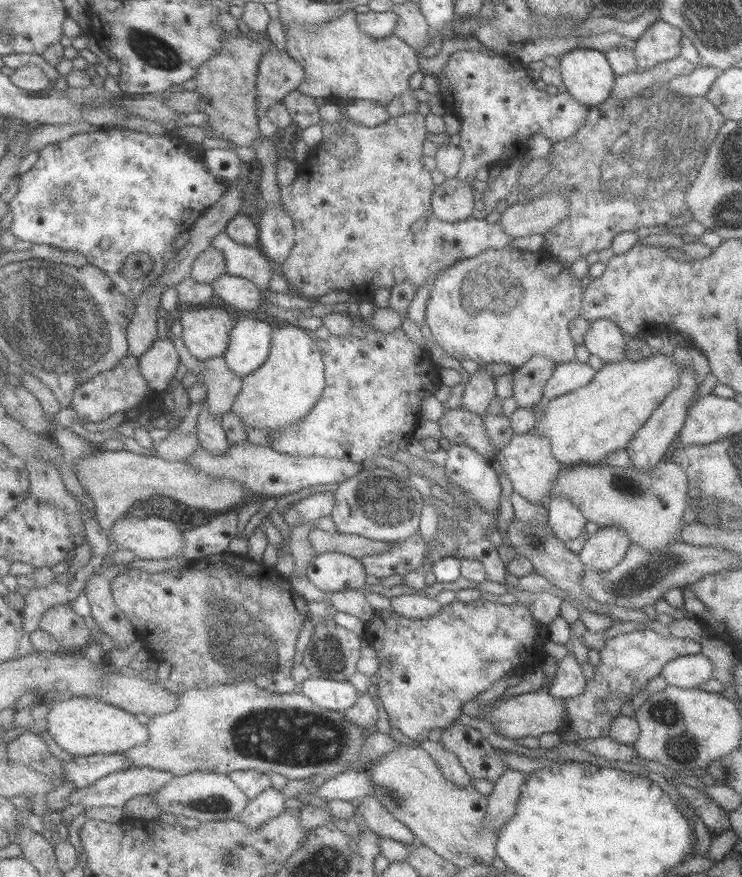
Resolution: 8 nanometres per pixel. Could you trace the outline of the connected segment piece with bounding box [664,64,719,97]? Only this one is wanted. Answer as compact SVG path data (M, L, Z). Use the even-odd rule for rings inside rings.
M701 64L695 67L689 74L685 76L677 76L672 78L664 86L679 95L706 96L711 83L717 78L719 71L709 65Z

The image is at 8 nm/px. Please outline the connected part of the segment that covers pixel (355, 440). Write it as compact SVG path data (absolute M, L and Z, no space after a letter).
M402 327L390 333L375 332L373 329L370 331L365 330L365 333L366 337L362 339L357 338L357 336L351 336L350 334L345 336L335 336L331 334L326 339L316 338L316 343L318 347L322 349L323 358L326 361L327 386L317 406L313 407L313 410L310 410L306 417L303 417L291 426L287 425L284 429L277 429L274 433L268 430L270 446L277 452L291 456L324 456L325 458L331 459L350 460L357 464L370 464L377 456L393 458L394 454L399 450L399 446L401 446L401 440L408 441L408 439L413 437L413 432L415 432L415 428L417 428L417 422L421 420L421 404L423 404L423 400L434 396L435 392L437 392L438 384L441 383L441 379L439 378L440 366L431 361L431 355L428 349L415 342L412 338L409 338L407 332L404 332Z

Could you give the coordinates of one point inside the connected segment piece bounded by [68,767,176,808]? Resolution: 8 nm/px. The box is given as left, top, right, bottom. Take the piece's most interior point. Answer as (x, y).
(117, 789)

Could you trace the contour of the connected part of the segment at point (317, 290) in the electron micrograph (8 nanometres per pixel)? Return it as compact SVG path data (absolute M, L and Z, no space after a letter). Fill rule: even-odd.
M411 113L401 117L392 117L389 121L384 124L369 127L355 120L349 119L345 124L344 131L351 136L355 136L357 140L357 146L359 146L359 151L355 157L349 157L345 159L345 162L341 162L341 159L333 159L333 156L329 156L326 152L326 146L322 146L320 149L319 159L323 162L321 164L309 164L309 174L301 174L299 180L293 184L293 186L281 187L281 200L285 205L285 210L293 217L296 226L296 244L291 251L291 256L289 259L279 267L280 273L286 278L289 285L292 286L295 292L301 292L306 297L317 299L320 296L325 296L329 294L332 290L343 289L349 293L361 292L377 292L381 287L392 287L398 284L403 284L403 282L411 282L417 286L417 288L424 287L426 282L439 274L439 271L443 268L450 268L457 262L465 260L467 258L477 257L490 249L495 249L499 251L501 249L508 248L509 244L514 245L515 238L512 238L510 234L505 232L503 225L500 221L494 220L493 225L487 218L477 219L469 218L469 221L459 222L459 223L448 223L447 221L441 220L435 213L432 205L432 200L434 199L434 193L437 191L438 186L435 186L433 182L433 176L431 176L430 168L426 168L423 164L423 157L425 157L425 152L423 152L423 144L425 140L429 140L430 134L426 128L426 116L418 113ZM419 220L427 220L427 223L423 229L419 232L411 232L411 226Z

